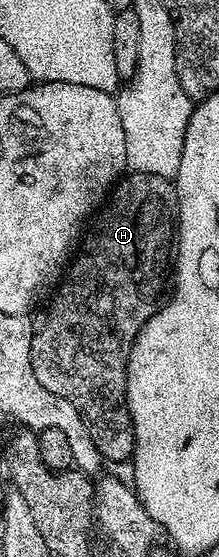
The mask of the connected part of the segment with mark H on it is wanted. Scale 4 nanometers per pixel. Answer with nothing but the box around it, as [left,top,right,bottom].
[31,171,179,463]

